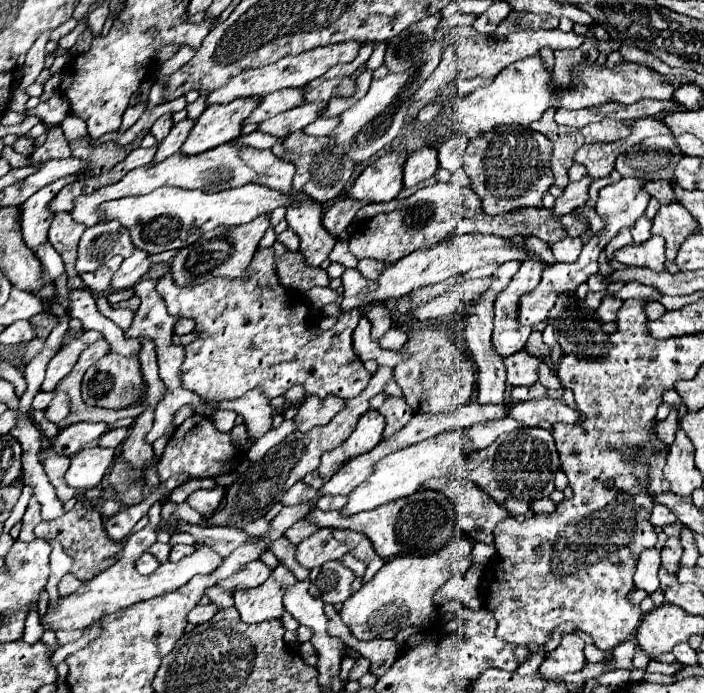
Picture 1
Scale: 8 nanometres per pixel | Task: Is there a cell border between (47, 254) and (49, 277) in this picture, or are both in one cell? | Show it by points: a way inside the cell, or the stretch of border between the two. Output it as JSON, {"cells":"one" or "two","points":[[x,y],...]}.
{"cells":"one","points":[[52,266]]}

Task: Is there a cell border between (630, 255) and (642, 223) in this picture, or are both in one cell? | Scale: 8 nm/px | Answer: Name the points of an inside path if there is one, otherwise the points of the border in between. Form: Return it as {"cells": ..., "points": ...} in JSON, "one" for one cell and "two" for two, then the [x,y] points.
{"cells":"two","points":[[633,244],[644,243],[644,241],[648,241],[650,237],[653,237],[653,235]]}

